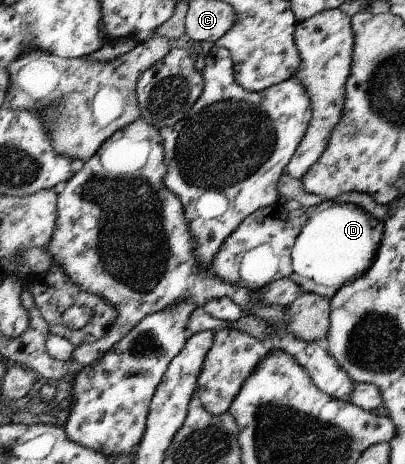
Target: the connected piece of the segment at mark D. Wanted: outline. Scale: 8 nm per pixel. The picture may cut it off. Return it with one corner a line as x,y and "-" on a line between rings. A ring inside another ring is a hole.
323,201
287,212
282,203
259,209
239,223
219,248
211,269
220,280
260,291
267,283
290,278
303,293
332,298
336,292
366,274
372,266
383,235
383,221
354,203

